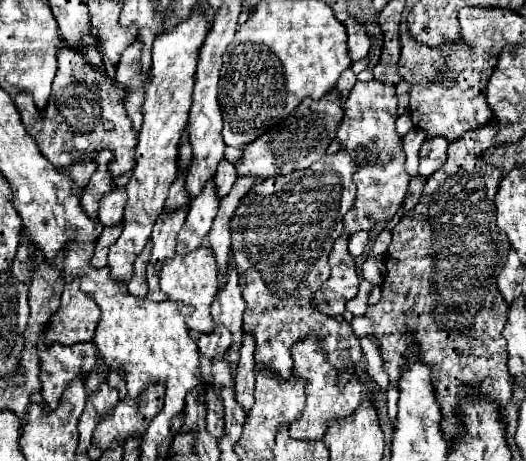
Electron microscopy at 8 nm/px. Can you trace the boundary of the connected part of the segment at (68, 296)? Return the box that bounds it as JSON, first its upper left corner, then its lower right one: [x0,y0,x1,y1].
[45,278,99,344]

